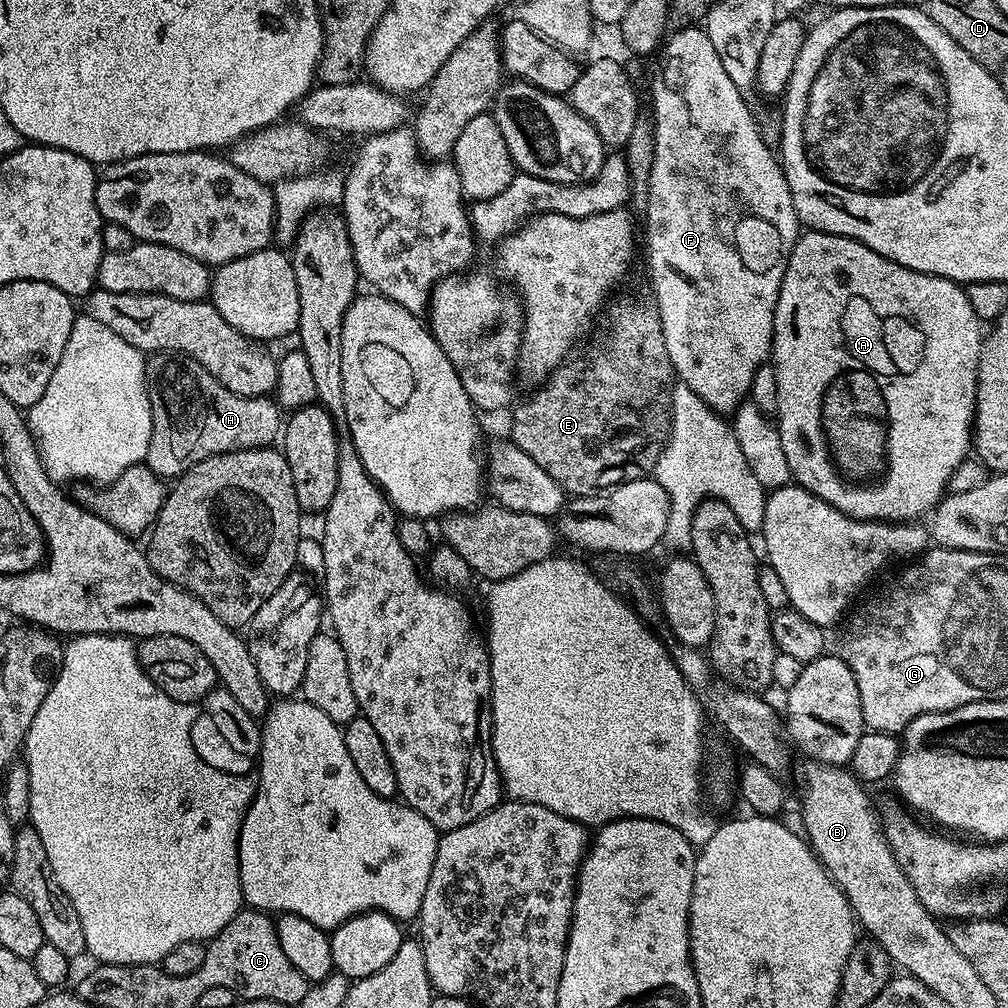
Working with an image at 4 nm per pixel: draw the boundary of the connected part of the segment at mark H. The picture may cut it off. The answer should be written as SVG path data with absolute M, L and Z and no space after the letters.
M171 352L149 355L144 381L148 384L152 411L146 463L153 474L165 481L175 481L208 456L243 448L267 448L275 445L281 435L282 409L275 399L234 394L186 356Z

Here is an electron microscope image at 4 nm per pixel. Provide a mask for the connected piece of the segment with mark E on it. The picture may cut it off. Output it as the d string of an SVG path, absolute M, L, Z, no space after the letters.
M619 296L603 313L604 329L600 337L581 356L569 355L548 375L534 396L511 409L512 443L526 450L526 454L530 454L530 458L534 458L534 462L538 462L538 466L542 466L542 470L546 470L546 474L550 474L550 478L554 478L572 498L594 496L618 484L645 479L655 473L658 458L668 443L668 398L674 373L670 354L666 354L666 338L662 334L656 301Z

